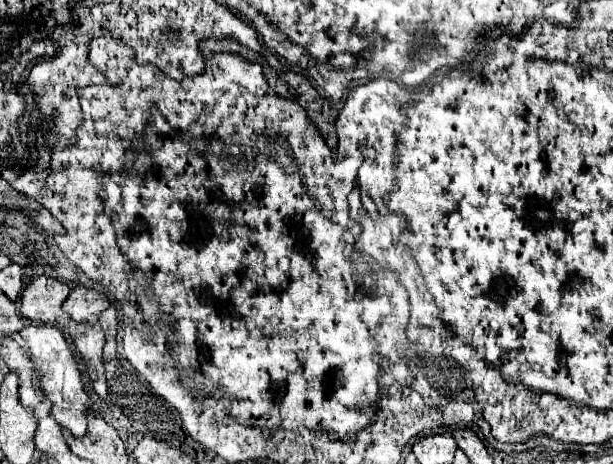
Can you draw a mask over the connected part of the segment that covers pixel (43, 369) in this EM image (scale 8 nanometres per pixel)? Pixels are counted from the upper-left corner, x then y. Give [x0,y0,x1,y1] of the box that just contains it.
[19,326,93,436]

